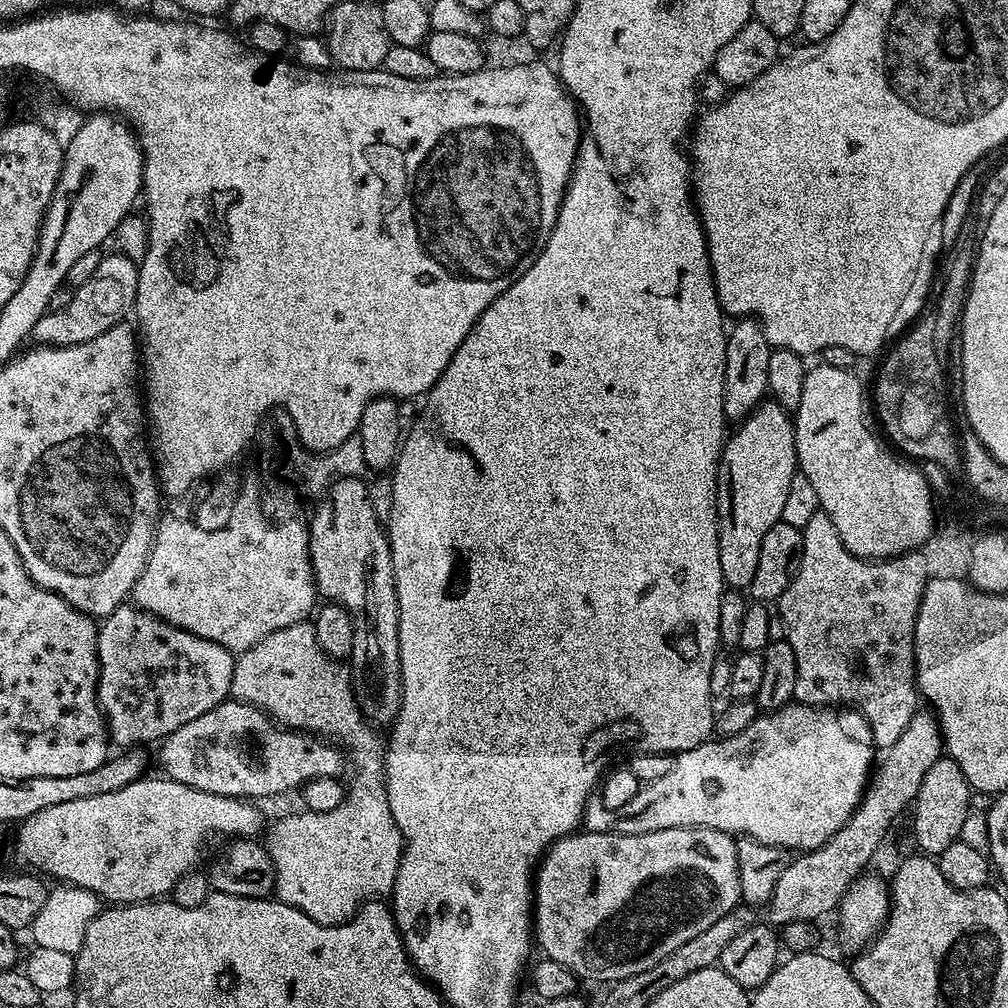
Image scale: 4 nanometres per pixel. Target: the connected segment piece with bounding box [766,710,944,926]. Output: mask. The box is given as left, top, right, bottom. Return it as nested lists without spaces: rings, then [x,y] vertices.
[[[917,710],[914,718],[910,718],[910,726],[902,730],[898,742],[890,746],[884,753],[884,761],[879,761],[878,771],[871,779],[863,800],[854,810],[852,817],[822,846],[813,848],[811,852],[801,852],[782,870],[778,878],[778,886],[774,886],[774,894],[766,905],[767,923],[772,926],[793,924],[799,920],[819,921],[819,916],[827,912],[835,913],[840,907],[840,900],[849,886],[854,883],[864,868],[876,856],[876,851],[884,844],[888,831],[896,824],[900,815],[911,809],[918,786],[922,786],[922,778],[934,762],[942,759],[944,738],[940,735],[940,724],[931,711]]]

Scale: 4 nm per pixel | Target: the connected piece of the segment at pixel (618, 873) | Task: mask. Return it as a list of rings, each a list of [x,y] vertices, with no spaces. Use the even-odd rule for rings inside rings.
[[[671,828],[670,830],[654,830],[646,834],[622,834],[621,832],[577,831],[571,836],[563,836],[557,840],[547,852],[544,853],[538,871],[534,876],[534,940],[547,959],[566,966],[576,977],[588,980],[608,980],[615,982],[625,980],[634,974],[642,974],[642,970],[650,970],[657,962],[662,962],[682,942],[690,942],[690,938],[702,934],[722,918],[731,908],[741,903],[740,874],[738,872],[738,854],[736,853],[736,840],[729,833],[713,828]]]

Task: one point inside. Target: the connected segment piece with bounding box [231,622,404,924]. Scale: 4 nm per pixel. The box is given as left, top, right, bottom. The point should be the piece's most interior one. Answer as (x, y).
(328, 864)

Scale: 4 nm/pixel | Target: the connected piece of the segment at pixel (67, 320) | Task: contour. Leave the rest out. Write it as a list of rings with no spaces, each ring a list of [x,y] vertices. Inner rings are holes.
[[[115,254],[116,256],[105,255],[101,259],[98,270],[94,270],[94,274],[90,278],[90,282],[82,282],[75,285],[74,291],[68,296],[66,306],[62,310],[54,310],[53,312],[45,312],[42,318],[38,318],[38,326],[34,326],[31,339],[40,346],[55,346],[65,348],[66,346],[74,346],[82,342],[90,342],[94,338],[98,338],[98,334],[106,334],[106,330],[110,330],[116,324],[125,323],[124,316],[133,311],[136,306],[136,291],[138,290],[138,274],[140,273],[137,261],[127,254]]]

